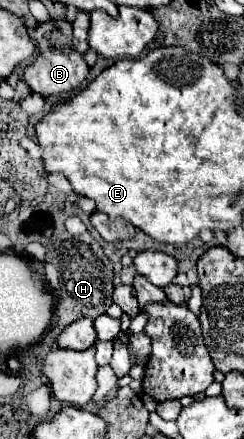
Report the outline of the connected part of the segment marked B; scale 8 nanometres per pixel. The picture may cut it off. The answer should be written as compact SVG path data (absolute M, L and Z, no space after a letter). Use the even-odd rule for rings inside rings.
M51 18L49 22L35 26L33 38L37 46L35 58L23 72L23 78L29 84L29 88L41 96L61 96L61 98L71 96L75 90L79 90L89 74L89 66L85 64L83 56L73 48L71 24L65 18L59 20Z

